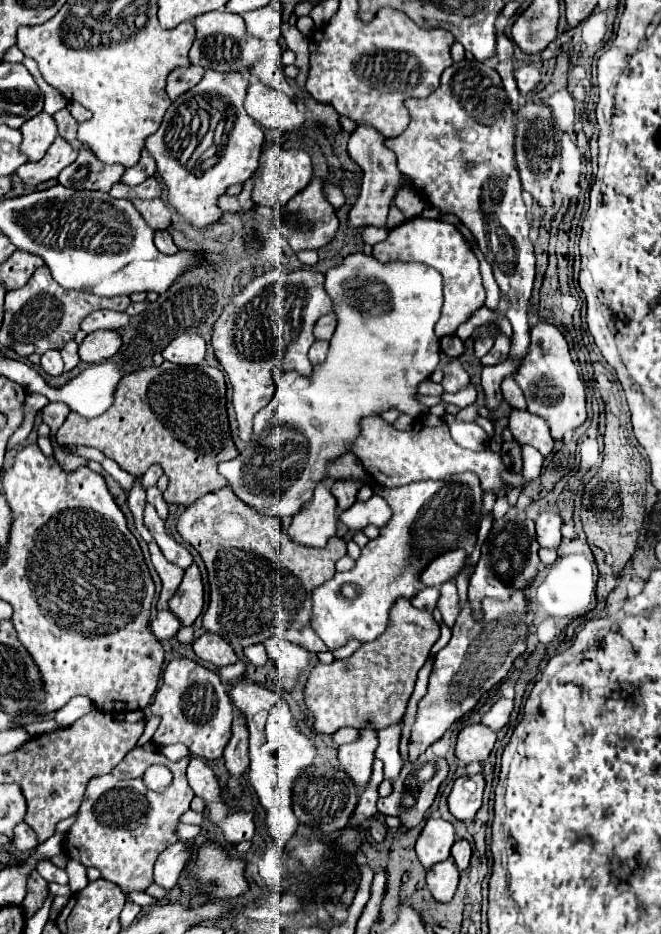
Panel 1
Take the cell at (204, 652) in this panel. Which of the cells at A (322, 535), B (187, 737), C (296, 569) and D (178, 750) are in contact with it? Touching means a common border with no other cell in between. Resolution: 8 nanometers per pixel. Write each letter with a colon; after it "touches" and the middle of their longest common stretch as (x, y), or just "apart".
A: apart
B: touches (203, 662)
C: touches (219, 636)
D: apart

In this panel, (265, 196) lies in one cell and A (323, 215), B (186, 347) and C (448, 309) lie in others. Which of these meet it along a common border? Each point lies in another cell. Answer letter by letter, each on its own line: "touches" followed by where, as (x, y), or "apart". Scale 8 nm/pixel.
A: touches (300, 191)
B: apart
C: apart

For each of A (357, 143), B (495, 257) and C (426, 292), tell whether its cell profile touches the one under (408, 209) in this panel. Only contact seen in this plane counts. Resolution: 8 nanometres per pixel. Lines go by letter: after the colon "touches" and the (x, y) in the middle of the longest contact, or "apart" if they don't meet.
A: touches (396, 194)
B: touches (419, 194)
C: apart

